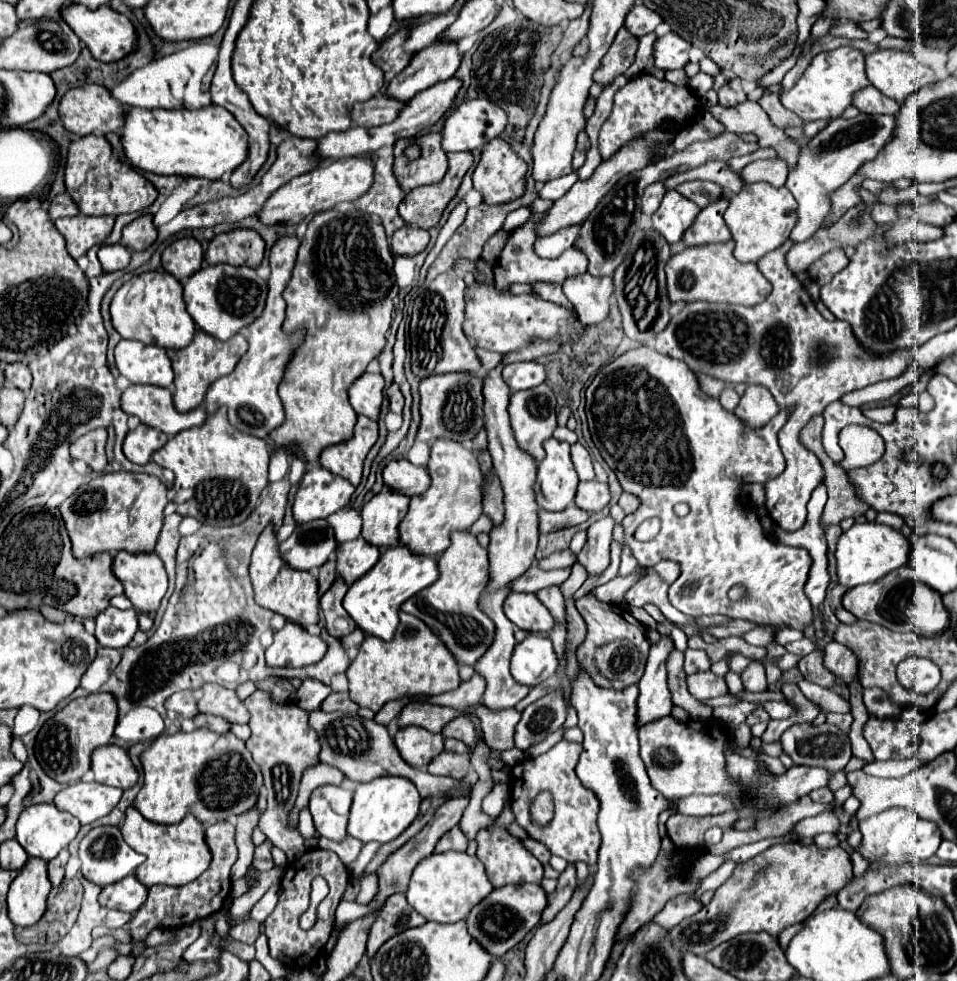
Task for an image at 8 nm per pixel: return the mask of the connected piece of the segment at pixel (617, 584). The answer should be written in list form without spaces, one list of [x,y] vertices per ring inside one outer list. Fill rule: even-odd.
[[[635,572],[631,576],[617,576],[615,580],[603,584],[603,586],[597,586],[591,590],[591,594],[601,600],[601,602],[607,602],[607,604],[619,604],[619,606],[625,606],[625,590],[631,588],[641,576]]]

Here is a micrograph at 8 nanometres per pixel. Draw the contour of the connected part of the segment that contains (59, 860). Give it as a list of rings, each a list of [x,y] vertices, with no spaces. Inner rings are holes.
[[[61,850],[51,862],[47,862],[47,870],[49,870],[49,880],[53,886],[59,886],[63,880],[63,872],[65,872],[65,864],[69,860],[69,852]]]

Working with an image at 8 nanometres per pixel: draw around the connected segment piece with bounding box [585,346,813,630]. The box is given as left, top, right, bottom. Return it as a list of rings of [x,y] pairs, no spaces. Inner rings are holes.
[[[639,346],[601,368],[587,388],[585,412],[591,438],[603,460],[617,474],[621,488],[639,496],[641,500],[639,508],[633,514],[627,514],[621,522],[627,546],[643,566],[653,566],[661,560],[675,560],[681,566],[681,576],[669,586],[669,602],[679,612],[689,616],[723,614],[767,626],[801,626],[801,630],[811,624],[811,602],[803,592],[811,566],[809,552],[769,540],[757,514],[743,510],[739,504],[741,488],[745,484],[765,484],[783,472],[785,459],[779,450],[777,432],[787,422],[791,414],[789,408],[779,410],[779,414],[773,416],[767,426],[751,428],[733,412],[727,412],[717,398],[701,392],[697,378],[687,364],[653,352],[653,348]],[[677,502],[689,504],[687,516],[679,518],[673,512]],[[651,516],[661,520],[661,532],[649,542],[635,540],[633,534],[637,526]],[[733,584],[743,584],[747,588],[745,600],[731,602],[727,598],[727,590]]]

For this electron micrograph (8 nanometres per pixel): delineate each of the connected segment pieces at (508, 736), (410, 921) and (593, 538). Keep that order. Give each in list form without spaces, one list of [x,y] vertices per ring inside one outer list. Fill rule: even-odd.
[[[475,704],[467,708],[469,714],[477,716],[481,722],[483,738],[489,748],[503,752],[513,748],[513,736],[515,736],[515,726],[521,720],[521,712],[515,708],[505,708],[499,712],[491,712],[485,704]]]
[[[393,894],[391,898],[387,898],[385,906],[381,908],[381,912],[377,914],[375,922],[369,928],[367,956],[373,958],[375,952],[381,948],[381,944],[385,944],[389,938],[393,938],[405,928],[421,926],[423,922],[425,918],[407,904],[405,894]]]
[[[609,516],[601,518],[589,526],[587,544],[577,556],[579,564],[587,570],[589,576],[597,576],[609,566],[609,562],[611,562],[609,544],[611,544],[611,532],[613,532],[614,526],[615,522]]]

